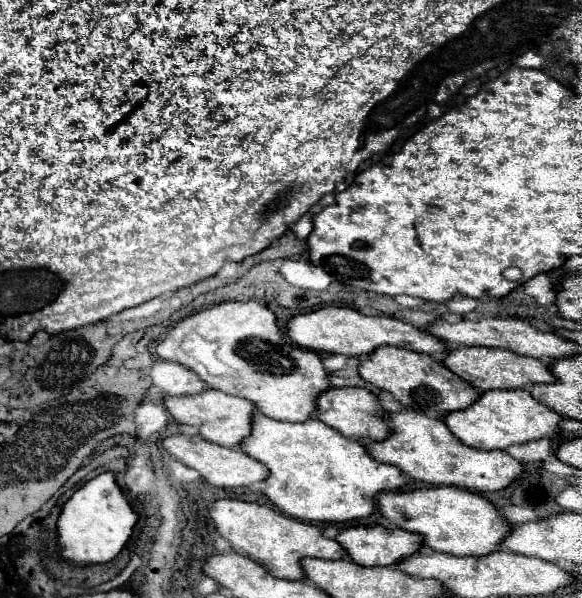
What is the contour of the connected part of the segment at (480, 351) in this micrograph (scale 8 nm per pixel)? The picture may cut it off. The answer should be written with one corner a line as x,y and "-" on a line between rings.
475,346
473,348
455,348
455,350
447,352
447,356
443,358
443,364
451,372
461,376
463,380
473,384
473,388
477,388
477,392
495,390
495,388
513,390
513,388
523,388
527,384
549,384
549,382
555,382
555,376
549,372
549,368
547,368
547,364
543,360
521,356
521,354
515,354
511,350
475,348

